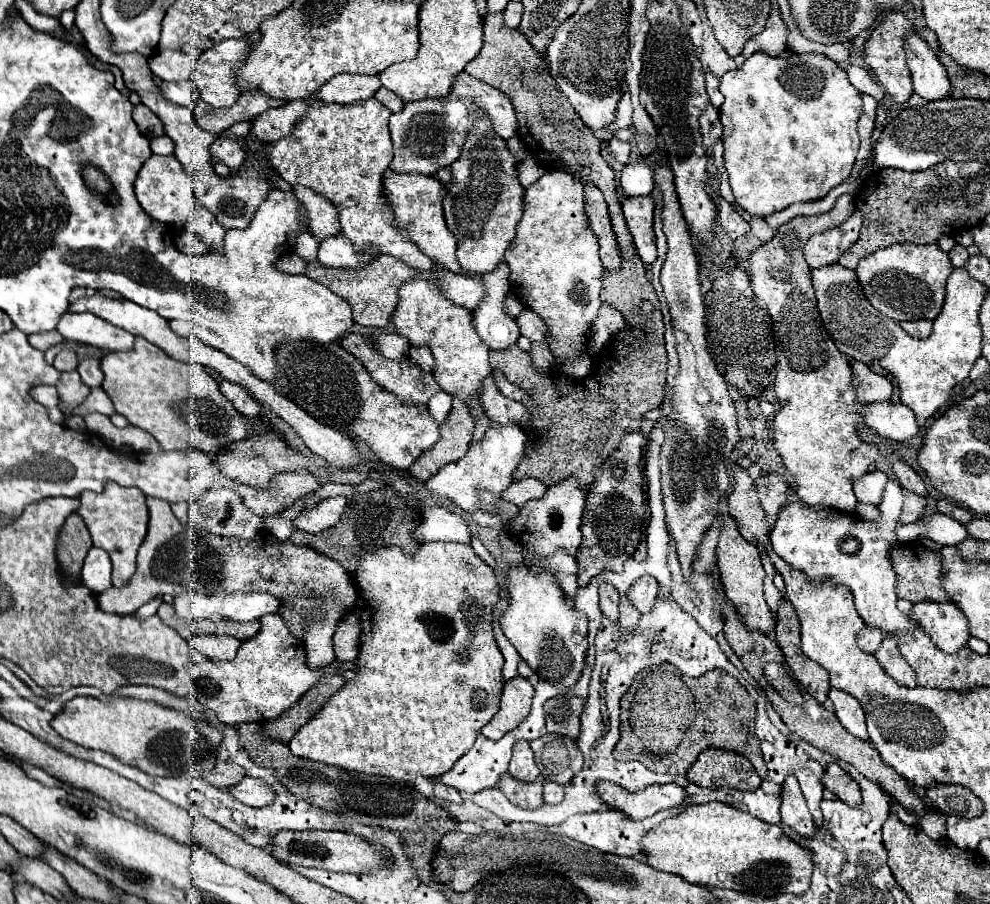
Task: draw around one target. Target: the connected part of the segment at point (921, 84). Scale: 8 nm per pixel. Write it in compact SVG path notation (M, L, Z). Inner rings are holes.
M912 32L912 36L908 36L908 40L904 42L906 42L904 48L908 52L908 68L912 72L914 92L930 102L948 98L950 80L946 68L938 62L936 54L916 32Z

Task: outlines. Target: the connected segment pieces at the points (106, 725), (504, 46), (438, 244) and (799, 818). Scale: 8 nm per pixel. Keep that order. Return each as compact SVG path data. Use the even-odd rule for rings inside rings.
M72 698L64 704L62 712L52 718L52 728L66 740L112 754L126 766L136 766L150 776L194 776L194 772L204 772L216 764L216 748L222 740L222 730L208 724L206 720L192 720L178 710L158 706L154 702L142 702L132 698L112 698L108 702L96 698Z
M502 12L488 14L484 18L484 44L482 44L482 50L478 52L478 56L474 60L470 60L470 64L464 68L464 72L474 76L476 80L482 80L482 82L502 90L512 100L514 110L516 110L516 118L518 118L520 140L524 142L526 150L534 156L534 160L542 168L546 168L546 170L560 168L560 170L566 170L566 172L582 176L582 172L576 172L576 162L606 162L602 158L602 154L600 154L600 140L580 120L576 110L570 106L568 98L560 92L558 84L550 76L550 68L546 64L544 54L538 52L518 28L508 28L504 24L504 14Z
M392 170L384 172L384 196L390 200L390 206L394 210L394 218L400 226L404 226L410 234L410 238L418 244L418 248L430 256L434 262L444 266L446 270L460 272L460 264L456 260L456 238L448 230L442 214L442 198L444 198L444 186L424 174L396 174Z
M788 776L782 788L782 824L790 826L798 836L802 838L814 838L816 836L816 826L812 822L812 814L808 812L806 800L800 792L798 780L794 776Z

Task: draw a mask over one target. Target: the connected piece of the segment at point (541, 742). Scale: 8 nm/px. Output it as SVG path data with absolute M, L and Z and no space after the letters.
M544 734L542 738L530 742L530 748L538 760L536 766L540 768L540 774L544 774L544 780L548 782L564 786L582 768L582 754L578 752L576 742L566 736Z

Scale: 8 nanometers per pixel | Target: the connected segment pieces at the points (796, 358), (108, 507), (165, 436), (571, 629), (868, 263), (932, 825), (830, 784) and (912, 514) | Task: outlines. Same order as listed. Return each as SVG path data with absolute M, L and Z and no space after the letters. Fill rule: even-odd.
M840 196L836 202L836 208L824 216L796 216L784 226L780 226L774 234L774 238L762 248L756 248L748 254L744 260L744 274L748 280L756 280L760 284L760 300L764 300L768 324L774 330L776 338L776 380L774 380L774 392L776 400L780 404L778 414L774 416L774 446L778 454L782 456L784 468L796 478L798 484L798 496L808 506L828 506L842 512L854 512L856 496L852 492L852 480L856 476L862 476L868 466L862 466L862 440L856 436L858 426L872 428L878 436L902 442L918 432L918 424L914 420L914 414L908 408L902 408L900 404L892 402L874 402L866 404L856 398L856 388L852 386L852 366L850 360L836 348L834 340L828 336L828 332L822 326L818 308L816 308L816 296L812 292L810 282L810 268L802 256L802 248L810 236L816 232L824 232L828 228L834 228L842 224L850 214L854 212L852 196ZM752 268L756 268L758 276L752 276Z
M108 482L104 492L82 492L80 506L76 514L84 520L90 530L92 542L96 548L102 548L112 558L112 584L116 588L126 586L132 574L136 572L136 554L146 536L148 528L148 508L146 496L138 488L122 488L116 482Z
M136 338L134 348L128 352L108 352L106 360L100 362L100 368L104 372L102 390L114 402L116 412L124 414L132 426L138 426L148 434L154 434L154 438L164 450L198 448L206 454L216 454L224 444L230 444L232 440L242 440L244 436L248 436L248 424L252 424L252 420L240 416L234 410L234 406L226 400L226 396L218 392L218 382L204 370L204 366L172 360L158 346L150 344L144 338ZM188 398L190 398L190 424L182 416L182 404L186 404Z
M512 568L508 574L510 604L502 616L506 638L524 662L546 682L572 688L578 682L578 652L588 652L588 618L566 604L566 598L552 574L532 576L526 568Z
M912 242L882 248L858 264L856 278L870 304L896 322L902 320L934 320L946 296L946 280L952 272L948 254L934 246L916 246Z
M928 806L924 816L920 818L920 828L932 838L932 840L938 840L942 836L946 836L946 818L944 814L936 812L934 806Z
M836 762L834 764L828 764L828 768L824 770L822 784L824 784L824 788L828 788L830 792L834 792L848 806L856 806L862 800L858 784Z
M904 492L904 510L900 516L902 524L912 524L918 518L922 518L926 512L926 500L922 496L916 496L912 492Z

